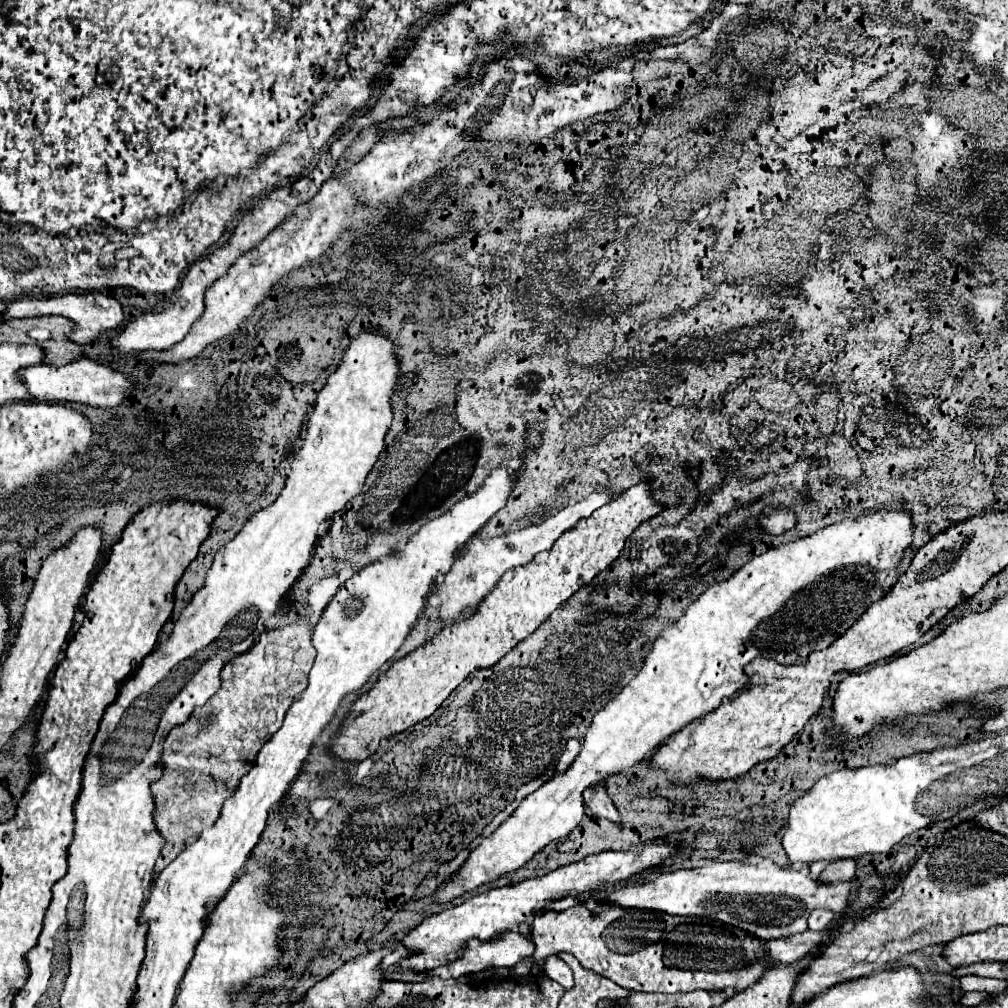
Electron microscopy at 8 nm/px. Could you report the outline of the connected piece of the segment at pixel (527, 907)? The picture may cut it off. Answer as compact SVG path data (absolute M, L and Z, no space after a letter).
M653 840L653 842L643 844L641 854L637 854L635 850L599 852L599 854L587 856L581 862L561 866L561 868L557 868L557 870L553 870L541 878L523 880L523 882L513 884L513 886L495 888L495 890L487 890L483 894L471 896L459 906L447 908L441 914L433 914L433 916L425 918L413 932L409 932L403 938L403 944L415 952L409 958L405 958L403 962L399 962L399 968L413 970L413 972L427 972L427 970L433 970L441 964L451 964L451 960L455 960L455 956L459 956L463 952L467 940L471 940L473 936L479 940L491 940L505 930L517 928L521 922L529 924L543 908L547 908L555 900L561 900L565 896L577 898L577 896L591 892L599 886L627 880L633 874L639 874L647 868L653 868L661 860L673 856L675 852L677 852L677 846L663 844L661 840Z

